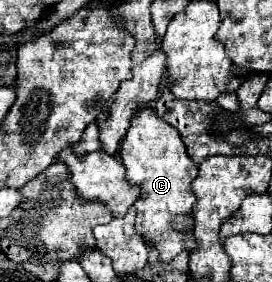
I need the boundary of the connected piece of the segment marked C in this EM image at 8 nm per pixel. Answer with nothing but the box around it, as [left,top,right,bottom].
[119,106,197,262]

